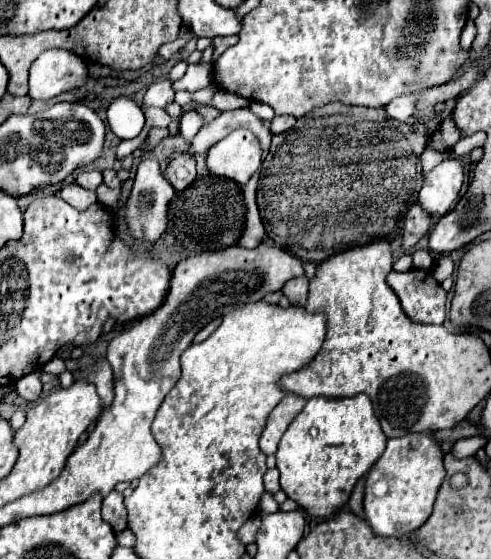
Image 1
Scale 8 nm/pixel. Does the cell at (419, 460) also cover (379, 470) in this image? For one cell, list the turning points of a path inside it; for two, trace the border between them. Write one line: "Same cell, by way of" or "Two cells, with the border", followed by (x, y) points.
Same cell, by way of (399, 473)

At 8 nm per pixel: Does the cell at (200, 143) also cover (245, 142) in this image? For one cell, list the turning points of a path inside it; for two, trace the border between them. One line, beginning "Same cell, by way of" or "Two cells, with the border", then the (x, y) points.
Two cells, with the border (208, 151), (216, 142), (225, 138), (234, 130), (248, 129), (257, 135), (262, 146), (263, 158)

